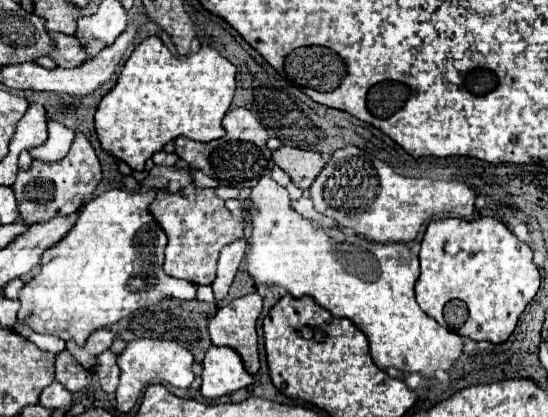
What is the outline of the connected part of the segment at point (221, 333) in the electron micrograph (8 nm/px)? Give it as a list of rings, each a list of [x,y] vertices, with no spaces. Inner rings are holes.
[[[250,293],[244,297],[234,299],[230,305],[220,307],[218,313],[208,321],[208,333],[210,333],[210,341],[214,345],[222,345],[222,347],[232,347],[234,351],[238,351],[238,355],[244,361],[244,367],[250,375],[254,375],[260,369],[260,359],[258,359],[258,337],[256,337],[256,321],[258,315],[262,311],[262,297],[258,293]]]

